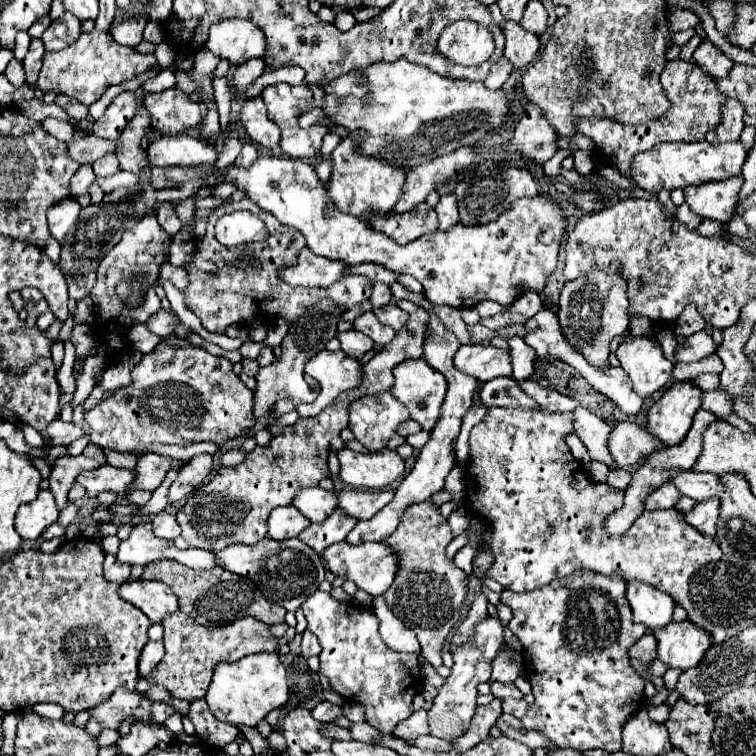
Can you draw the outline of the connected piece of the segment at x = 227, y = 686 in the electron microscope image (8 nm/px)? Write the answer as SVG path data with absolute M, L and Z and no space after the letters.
M278 652L248 654L242 656L238 662L218 664L210 688L206 692L206 702L210 706L210 712L220 722L234 726L250 726L250 728L254 728L274 708L286 704L288 700L290 700L288 676L286 676L286 668L278 658Z

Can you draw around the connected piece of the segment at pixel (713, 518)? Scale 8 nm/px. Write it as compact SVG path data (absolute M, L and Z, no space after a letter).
M710 498L706 502L698 502L692 512L686 514L686 522L696 528L698 532L714 538L716 534L716 522L718 522L718 510L720 510L720 500Z

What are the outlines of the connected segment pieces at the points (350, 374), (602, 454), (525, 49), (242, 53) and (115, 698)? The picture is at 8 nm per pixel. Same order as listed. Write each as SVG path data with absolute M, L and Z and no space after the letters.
M320 350L306 362L304 372L308 376L312 376L314 380L322 380L322 390L320 390L320 396L312 404L296 406L296 412L300 414L300 418L314 418L338 394L342 394L350 388L356 388L362 382L360 362L346 356L342 350L336 350L336 352Z
M578 406L572 414L574 414L574 432L580 436L580 440L588 448L590 458L612 466L614 460L606 448L610 426L602 418L598 418L588 408L582 408L582 406Z
M490 4L490 12L492 12L493 21L502 24L502 30L506 36L504 56L514 64L514 68L526 68L534 60L540 48L538 36L530 34L528 30L522 30L520 22L506 22L502 18L498 4Z
M226 18L210 26L204 46L218 58L228 58L236 66L248 58L262 58L266 52L266 36L262 36L262 30L258 30L254 22Z
M118 688L106 702L86 710L90 718L94 718L102 729L119 730L124 719L135 716L137 721L158 722L165 720L176 711L162 702L144 699L144 694L136 690Z

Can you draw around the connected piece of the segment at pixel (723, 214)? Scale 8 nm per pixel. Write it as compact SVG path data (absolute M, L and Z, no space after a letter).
M742 176L728 178L726 182L706 182L702 186L686 186L684 188L686 204L702 218L730 222L740 186Z

